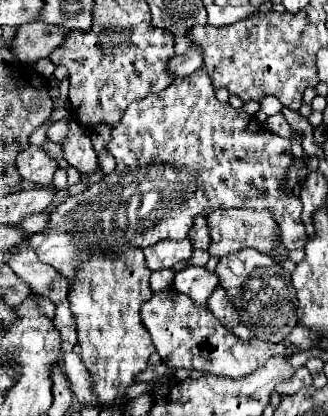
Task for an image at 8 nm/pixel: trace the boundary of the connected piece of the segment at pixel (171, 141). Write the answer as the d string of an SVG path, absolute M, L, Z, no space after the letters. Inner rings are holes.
M199 68L185 78L177 78L163 92L149 94L149 98L143 98L141 102L133 102L133 106L125 110L121 122L111 130L107 150L117 160L117 168L85 192L67 196L49 214L47 228L27 238L27 246L35 250L41 262L53 266L65 278L77 276L77 268L81 264L79 256L123 254L131 248L153 246L159 240L183 240L197 214L207 216L219 208L269 208L279 224L285 248L303 248L309 240L299 218L299 198L281 192L281 182L287 174L289 162L293 160L291 142L269 132L245 110L235 110L229 102L219 102L205 68Z

